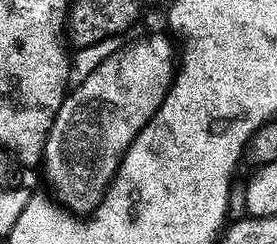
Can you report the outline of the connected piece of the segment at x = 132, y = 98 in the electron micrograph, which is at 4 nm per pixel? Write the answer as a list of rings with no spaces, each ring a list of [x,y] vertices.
[[[163,35],[148,36],[145,40],[114,53],[105,64],[98,65],[80,85],[77,83],[64,97],[64,104],[60,107],[52,133],[48,135],[42,172],[48,175],[48,184],[56,191],[56,198],[65,209],[76,214],[95,213],[104,203],[108,189],[116,179],[120,165],[124,163],[124,155],[166,102],[172,85],[176,83],[178,48],[177,45],[176,48],[172,45],[174,40],[171,35]]]

